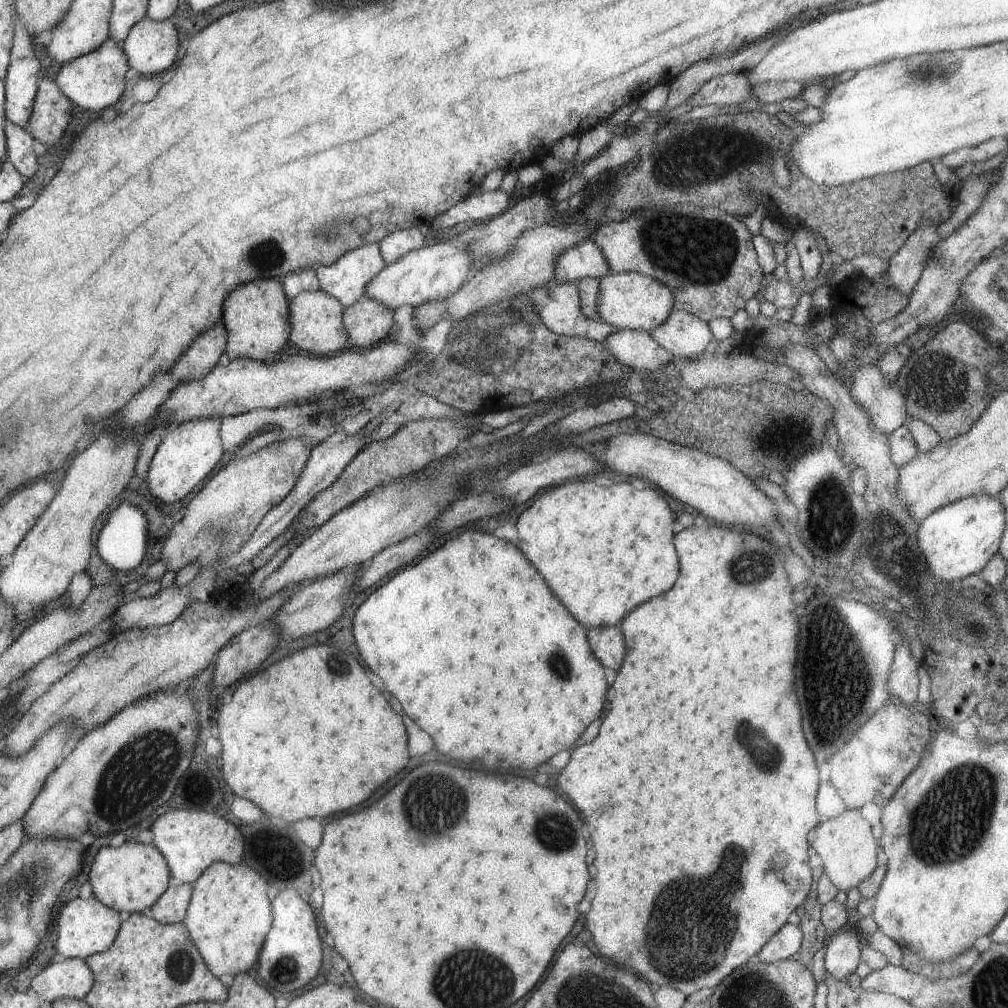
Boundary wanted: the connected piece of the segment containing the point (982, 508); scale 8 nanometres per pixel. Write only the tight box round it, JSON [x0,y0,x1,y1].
[918,497,1005,585]

